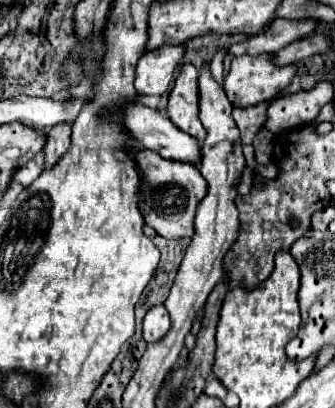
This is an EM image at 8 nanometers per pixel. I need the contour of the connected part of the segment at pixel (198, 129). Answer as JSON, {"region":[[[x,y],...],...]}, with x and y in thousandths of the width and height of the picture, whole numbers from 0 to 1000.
{"region":[[[549,157],[501,245],[507,294],[555,328],[609,343],[615,319],[591,289],[591,176],[573,157]]]}

